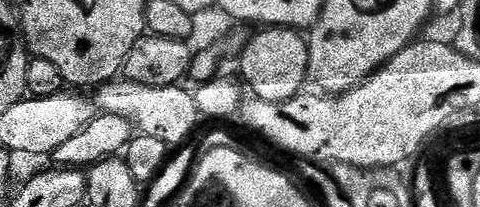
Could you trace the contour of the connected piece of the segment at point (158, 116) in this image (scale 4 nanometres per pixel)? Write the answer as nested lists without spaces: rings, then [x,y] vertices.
[[[128,81],[102,83],[95,91],[95,107],[98,112],[106,115],[127,117],[127,121],[131,121],[140,134],[147,137],[155,137],[158,141],[166,143],[170,149],[177,149],[180,143],[185,143],[192,137],[193,130],[197,127],[197,122],[202,122],[203,119],[195,105],[193,91],[189,89],[184,91],[183,88],[184,86],[181,85],[175,87],[148,87],[147,85],[139,85]]]

